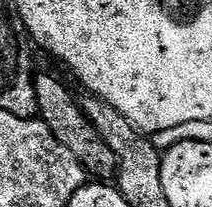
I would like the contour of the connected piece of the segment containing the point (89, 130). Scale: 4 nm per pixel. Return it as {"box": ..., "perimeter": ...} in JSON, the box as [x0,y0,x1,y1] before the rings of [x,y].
{"box":[34,73,118,179],"perimeter":[[[35,73],[34,87],[36,88],[38,118],[50,129],[52,136],[56,136],[56,140],[60,140],[60,144],[64,144],[64,148],[68,148],[68,152],[72,152],[72,156],[76,156],[76,160],[80,160],[80,164],[86,169],[86,173],[91,179],[113,179],[118,172],[116,152],[112,152],[112,148],[108,148],[108,144],[104,142],[100,132],[96,132],[96,128],[88,120],[88,116],[84,116],[81,101],[77,97],[74,99],[70,95],[69,88],[64,83],[57,82],[50,74]]]}

